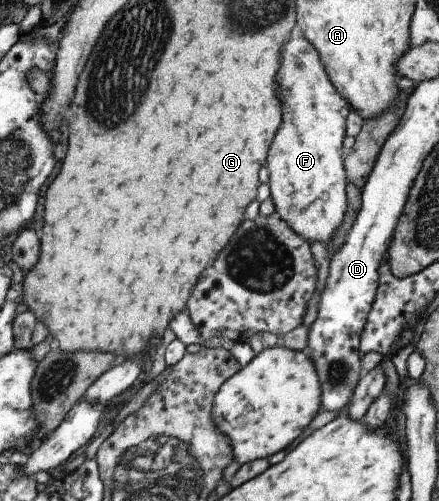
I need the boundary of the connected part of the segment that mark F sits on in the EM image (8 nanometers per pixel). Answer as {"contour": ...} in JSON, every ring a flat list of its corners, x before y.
{"contour":[[302,36,288,39,281,46,279,69,276,75,276,96,282,107,281,123,272,137,266,153,264,168,267,169,270,198,275,212,306,242,319,241,327,245,337,227,343,222,347,208,344,187,346,177,343,160,345,151,341,141,345,136,345,117,350,105,339,95,325,73,317,50]]}

